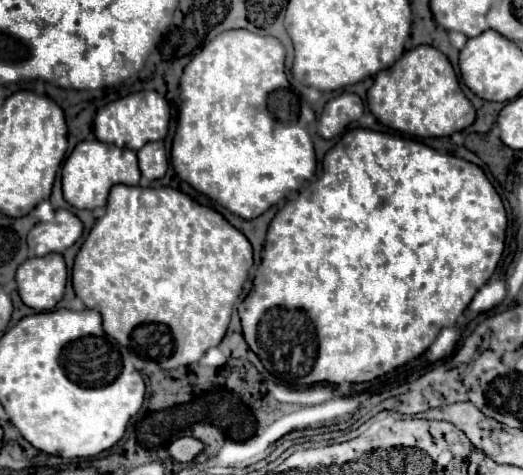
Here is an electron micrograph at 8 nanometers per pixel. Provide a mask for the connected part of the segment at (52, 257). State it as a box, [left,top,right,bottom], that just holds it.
[16,254,66,310]

